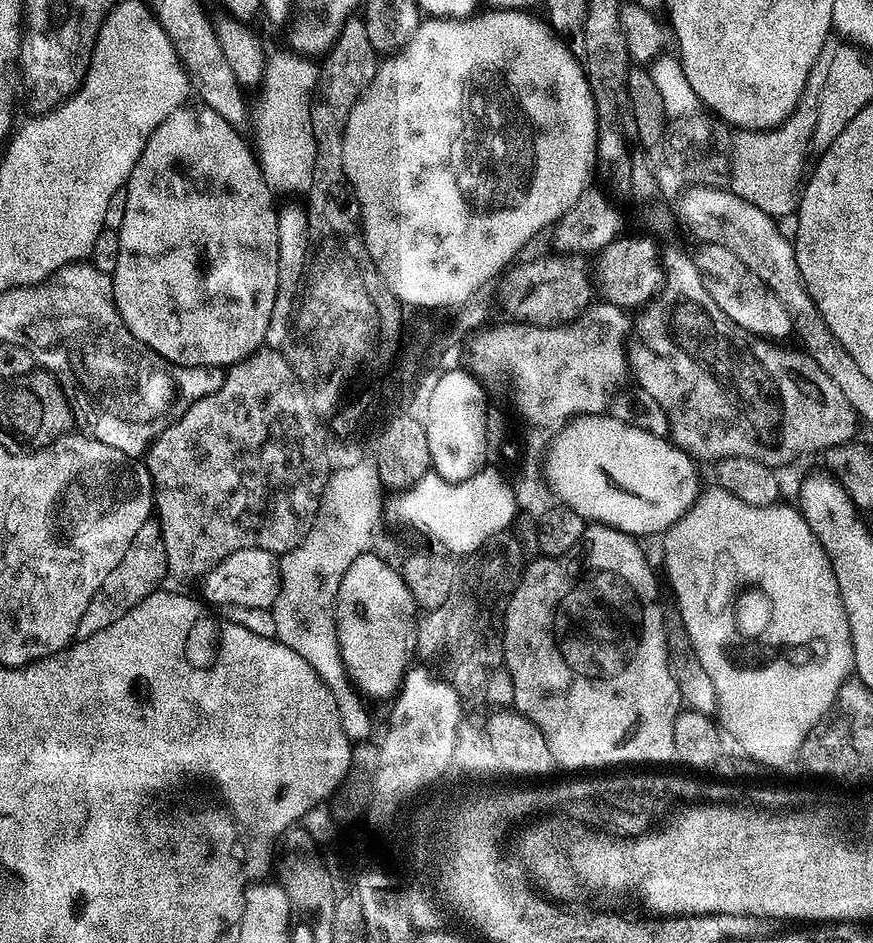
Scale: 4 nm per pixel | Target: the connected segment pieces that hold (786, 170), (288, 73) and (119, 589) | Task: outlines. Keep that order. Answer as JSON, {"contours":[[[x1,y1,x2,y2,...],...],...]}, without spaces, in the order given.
{"contours":[[[832,38,824,43,810,70,804,97,780,127,766,132,744,130,735,137,730,190,738,194,738,198,750,202,750,206,758,206,758,210,770,217,781,218,780,216,786,215,788,211,793,211,794,201,798,196,798,185,801,183,800,167,804,164,804,155,809,155,814,122,818,122,816,96,822,94,822,86,826,82,826,73,830,70,836,46,837,41]],[[283,50,274,56,269,55,264,65,264,73,262,75,262,81,260,82,257,92,258,96,252,106,250,106,250,118,254,120,252,126,252,146,255,151,257,160,260,164,260,171,263,174,264,181,266,182,268,188,272,189,275,193,280,194,280,192,288,192,290,190,296,190,299,187,301,191,306,192,312,186,312,174,314,170,314,162,317,161,317,144,314,142,313,127,310,121,310,114,312,113,312,98,315,95,316,86,319,83,319,67,311,59,301,58,299,53,294,53,290,50]],[[150,518,142,526,142,530,134,534,134,542,130,542,130,550,126,550,122,562,118,562,118,566,114,566,114,570,106,574,102,586,98,586,94,598,90,598,90,606,86,606,86,614,82,614,82,622,78,622,77,637,98,634,98,630,106,630,110,622,118,622,122,614,138,606,138,602,142,602,147,596,153,595,159,589,156,587,163,582,164,576,168,575,164,531,160,528,159,519]]]}

